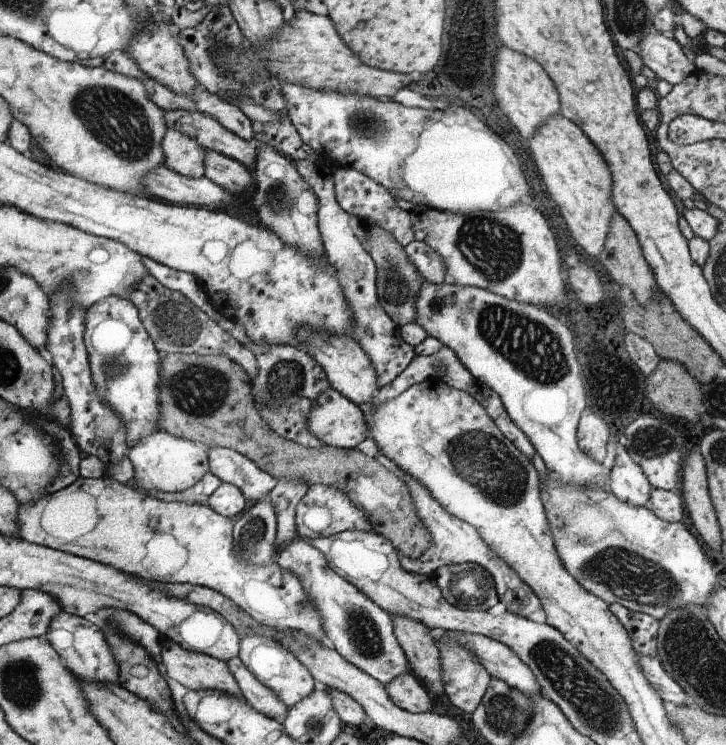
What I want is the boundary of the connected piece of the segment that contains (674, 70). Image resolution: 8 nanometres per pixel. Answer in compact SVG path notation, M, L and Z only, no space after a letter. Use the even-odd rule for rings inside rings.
M664 33L646 36L634 51L642 57L644 65L656 74L658 80L665 80L672 85L682 83L697 70L675 38L666 37Z

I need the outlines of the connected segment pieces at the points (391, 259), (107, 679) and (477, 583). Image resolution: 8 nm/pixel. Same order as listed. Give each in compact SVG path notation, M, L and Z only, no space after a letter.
M374 220L368 222L371 224L371 229L368 233L368 241L364 242L364 248L368 250L376 264L378 302L398 328L416 323L416 300L422 286L422 277L410 262L402 244L397 242L392 234L385 232L384 228L378 226Z
M66 611L60 612L52 620L44 638L57 649L65 666L74 676L78 677L78 680L121 685L120 666L115 661L102 632L85 617L79 617L77 614L73 615Z
M474 563L441 566L434 577L444 598L458 608L488 611L499 602L489 572Z

